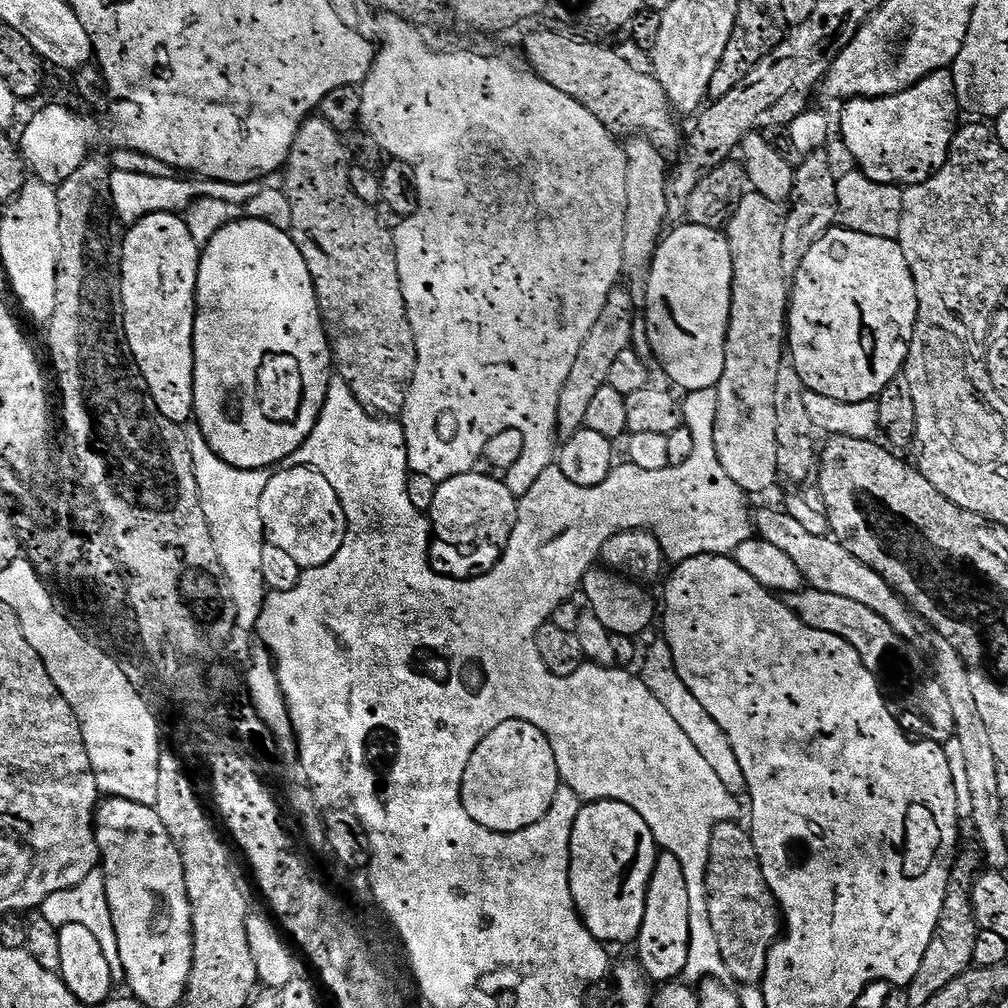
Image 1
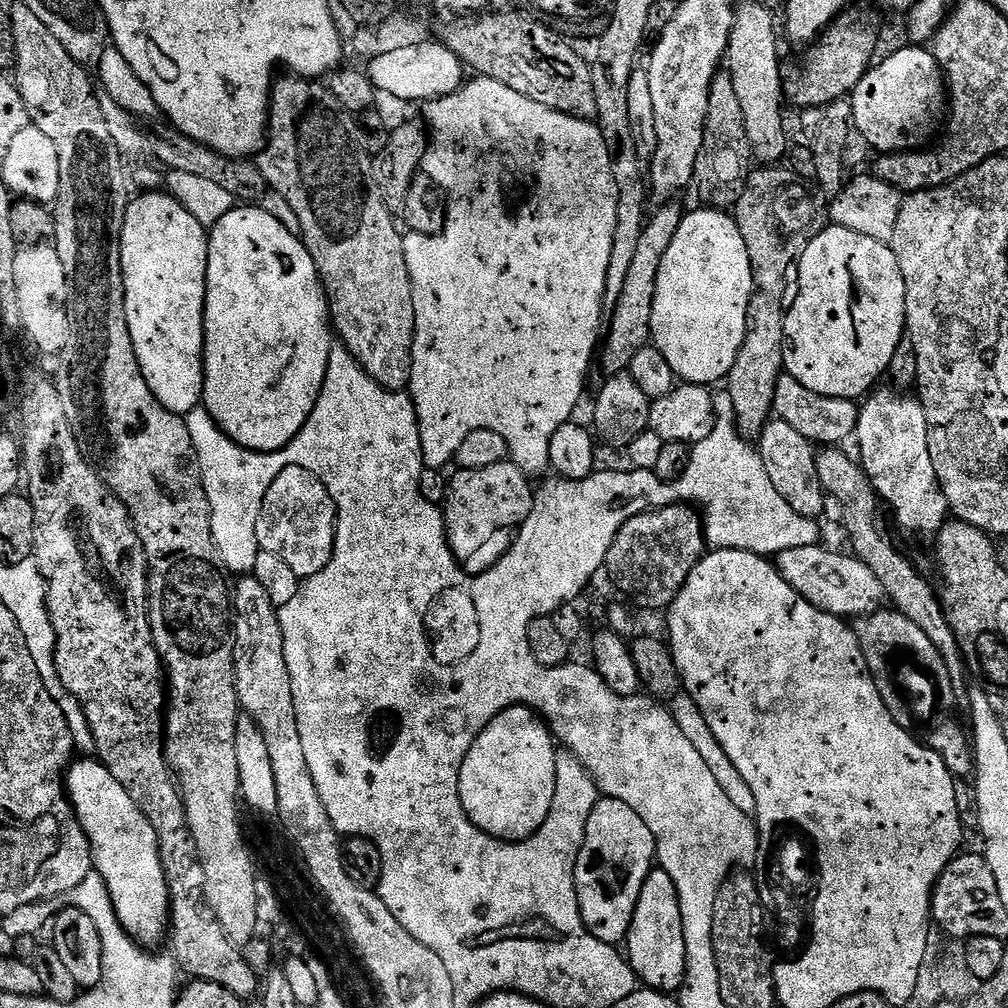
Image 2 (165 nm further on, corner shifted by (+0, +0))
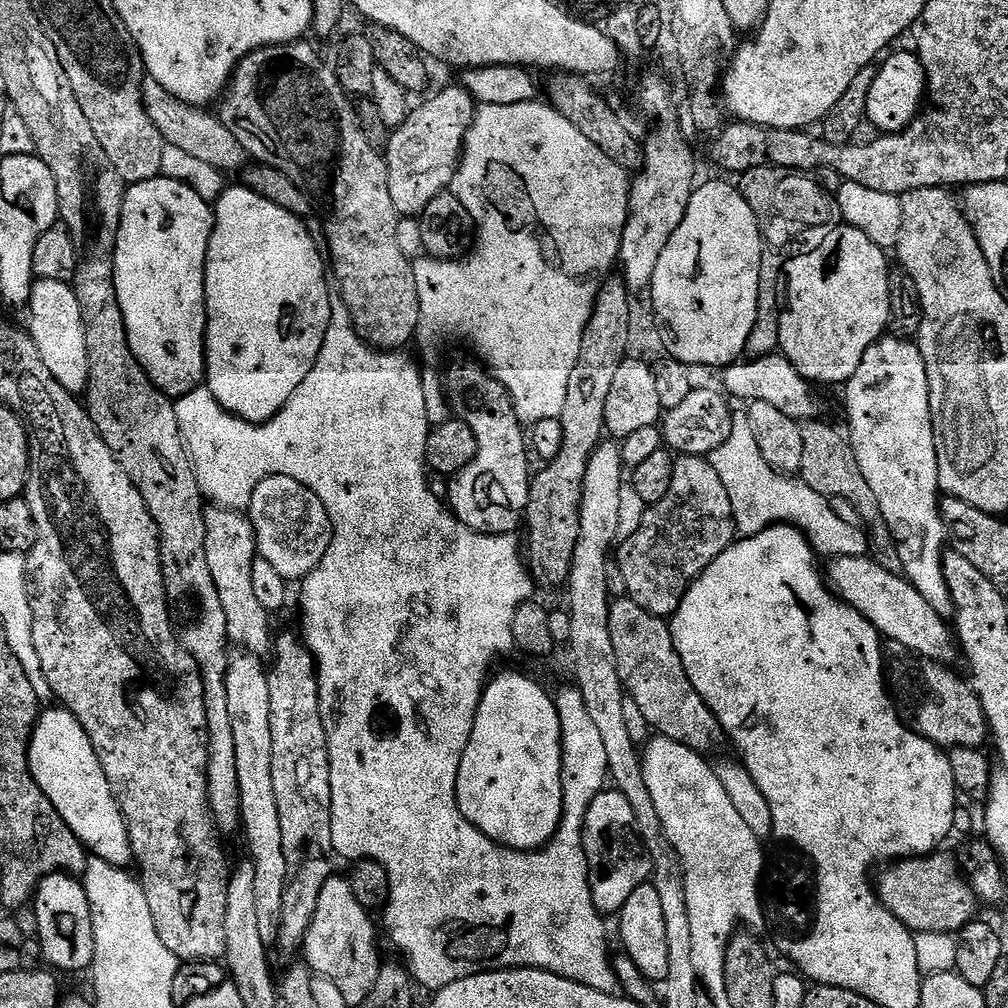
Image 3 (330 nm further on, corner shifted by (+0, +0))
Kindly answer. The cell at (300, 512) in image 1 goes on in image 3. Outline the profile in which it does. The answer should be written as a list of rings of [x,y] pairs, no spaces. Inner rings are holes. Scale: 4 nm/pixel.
[[[272,476],[258,482],[246,509],[256,531],[259,559],[270,562],[289,582],[303,581],[322,562],[332,541],[332,519],[318,494],[289,476]]]

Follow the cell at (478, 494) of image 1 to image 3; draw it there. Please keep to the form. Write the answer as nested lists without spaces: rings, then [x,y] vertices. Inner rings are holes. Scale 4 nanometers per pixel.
[[[476,364],[454,365],[448,380],[446,376],[443,381],[451,411],[457,417],[466,418],[470,430],[474,430],[478,438],[478,454],[474,462],[451,481],[447,503],[470,530],[486,536],[502,536],[515,533],[528,510],[530,444],[506,386],[487,367]]]

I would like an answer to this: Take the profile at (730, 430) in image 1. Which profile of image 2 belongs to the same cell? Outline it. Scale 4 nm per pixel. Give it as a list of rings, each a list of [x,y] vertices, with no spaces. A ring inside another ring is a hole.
[[[760,166],[749,175],[744,183],[742,198],[738,198],[734,215],[738,230],[742,230],[742,238],[746,238],[746,250],[750,254],[752,267],[752,297],[748,307],[748,333],[738,350],[738,358],[734,358],[734,366],[726,377],[726,391],[734,404],[736,429],[745,438],[759,437],[766,423],[773,419],[774,390],[784,372],[784,313],[786,297],[790,292],[790,269],[794,264],[794,256],[788,253],[787,240],[804,232],[812,224],[812,212],[808,203],[812,200],[813,189],[802,180],[797,171],[785,166]]]

